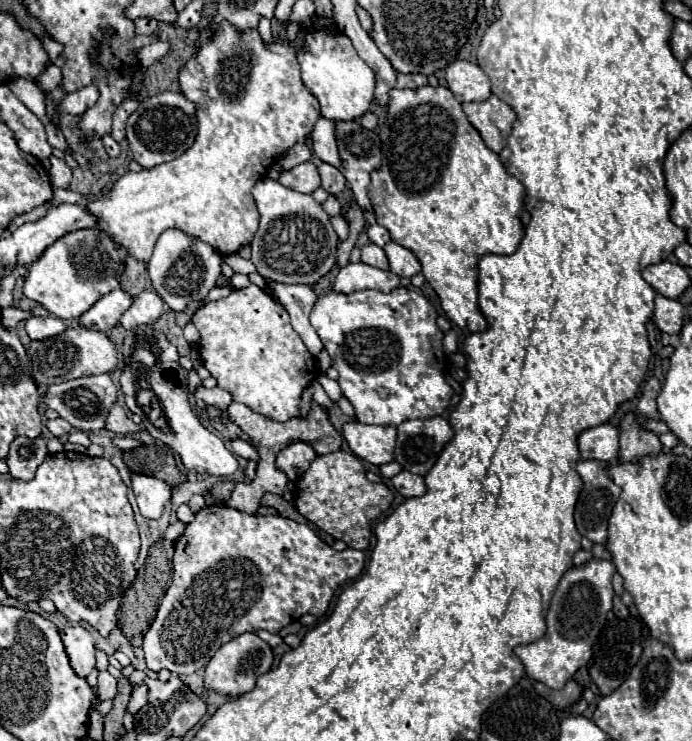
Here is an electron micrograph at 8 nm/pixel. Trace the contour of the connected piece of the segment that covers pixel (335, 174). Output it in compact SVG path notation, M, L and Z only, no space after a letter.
M321 163L319 165L319 175L321 175L321 181L323 181L321 187L325 191L329 191L331 195L341 195L343 193L347 179L343 177L343 173L337 167L327 165L327 163Z

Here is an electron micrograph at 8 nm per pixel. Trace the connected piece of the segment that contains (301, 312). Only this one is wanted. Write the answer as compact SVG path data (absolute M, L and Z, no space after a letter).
M273 283L275 287L275 297L285 305L293 329L299 333L303 343L313 355L319 355L323 351L323 343L309 323L309 313L317 301L317 293L309 285L283 285L283 283Z

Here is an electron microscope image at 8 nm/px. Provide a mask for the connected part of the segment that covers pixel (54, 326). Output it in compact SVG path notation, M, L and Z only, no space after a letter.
M31 317L25 321L25 331L29 339L41 341L65 331L65 323L57 317Z

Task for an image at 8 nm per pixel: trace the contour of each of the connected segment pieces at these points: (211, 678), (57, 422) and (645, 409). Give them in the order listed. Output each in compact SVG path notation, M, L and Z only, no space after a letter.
M243 633L235 639L231 639L229 643L225 643L207 663L205 667L205 677L203 677L203 685L205 689L211 689L215 693L221 695L241 695L243 691L251 691L251 687L255 687L255 679L263 673L267 673L271 669L273 663L273 653L271 647L259 639L255 633Z
M57 417L57 419L53 419L53 421L47 421L45 425L47 425L47 429L49 429L55 437L59 437L59 439L67 437L69 431L71 431L71 425L69 425L65 419L61 419L61 417Z
M651 377L651 379L645 383L645 387L643 387L643 391L641 391L641 397L639 397L639 403L637 403L637 411L639 411L643 417L653 419L653 421L659 419L659 413L657 413L657 407L655 407L655 399L657 399L659 391L661 391L659 379L657 379L657 377Z

